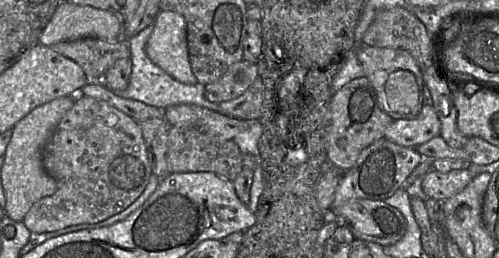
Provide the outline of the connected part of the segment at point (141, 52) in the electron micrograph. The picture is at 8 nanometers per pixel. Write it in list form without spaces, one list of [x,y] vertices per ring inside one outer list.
[[[150,24],[137,35],[128,39],[131,59],[131,76],[129,85],[125,90],[113,91],[116,95],[141,101],[147,105],[164,110],[165,108],[178,104],[194,104],[220,112],[219,104],[206,99],[205,85],[196,83],[193,85],[184,84],[175,80],[159,66],[154,64],[146,54],[146,43],[154,29],[154,24]]]

